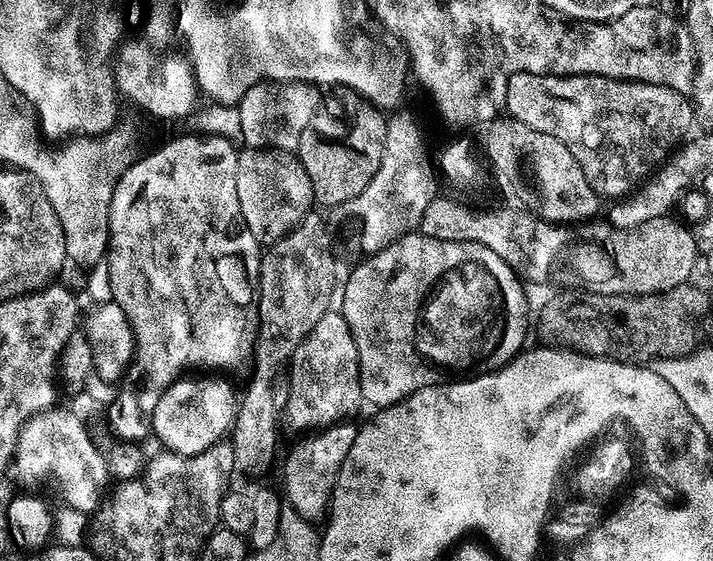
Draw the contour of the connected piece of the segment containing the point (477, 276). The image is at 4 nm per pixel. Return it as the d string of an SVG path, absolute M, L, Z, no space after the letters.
M413 230L408 233L407 236L400 236L398 239L391 244L386 246L380 252L371 253L364 261L353 270L348 276L348 281L343 281L342 291L338 296L338 311L344 315L346 318L346 326L350 326L350 334L352 335L352 345L356 348L356 365L360 367L360 394L365 401L368 400L373 404L373 409L379 410L382 408L389 408L392 404L399 404L407 400L410 394L414 394L418 390L422 390L426 386L434 386L435 384L446 384L457 378L471 378L474 376L479 376L485 372L494 372L498 368L504 367L504 365L509 364L515 356L520 355L522 349L525 347L524 344L524 331L528 328L528 308L524 305L524 288L520 285L521 277L517 273L512 271L512 267L506 262L502 262L502 258L498 258L498 254L494 254L494 250L490 250L486 246L481 244L471 244L468 240L439 240L433 236L424 236L418 230Z

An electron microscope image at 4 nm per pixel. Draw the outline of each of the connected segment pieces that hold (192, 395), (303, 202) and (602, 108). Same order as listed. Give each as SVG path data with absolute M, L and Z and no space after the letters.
M200 376L197 380L181 378L161 394L154 409L151 435L160 439L165 449L179 456L198 456L213 451L220 439L227 437L236 420L238 392L216 376Z
M272 150L241 151L238 162L238 206L242 206L242 218L250 234L254 234L256 243L261 246L270 245L275 240L281 240L295 224L300 223L304 215L313 211L314 201L310 178L306 178L306 170L302 170L300 161L295 158L277 154Z
M519 72L506 82L502 93L502 104L503 107L508 107L507 115L511 119L524 124L534 132L550 134L554 138L558 138L558 142L562 142L562 146L566 146L566 150L570 150L570 154L574 154L578 166L582 166L582 174L586 174L586 182L590 182L592 189L602 198L608 198L608 196L612 196L611 198L626 197L637 185L648 180L689 135L688 127L691 126L692 120L694 124L694 108L685 93L675 92L657 84L643 84L637 80L611 80L605 76L543 76L542 74Z

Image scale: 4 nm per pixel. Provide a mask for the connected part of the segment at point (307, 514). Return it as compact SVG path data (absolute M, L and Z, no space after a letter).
M351 419L339 420L327 428L304 434L300 441L288 452L284 460L283 499L287 507L298 510L298 514L311 522L318 521L327 511L332 497L332 487L336 484L336 474L340 464L354 446L357 425Z

